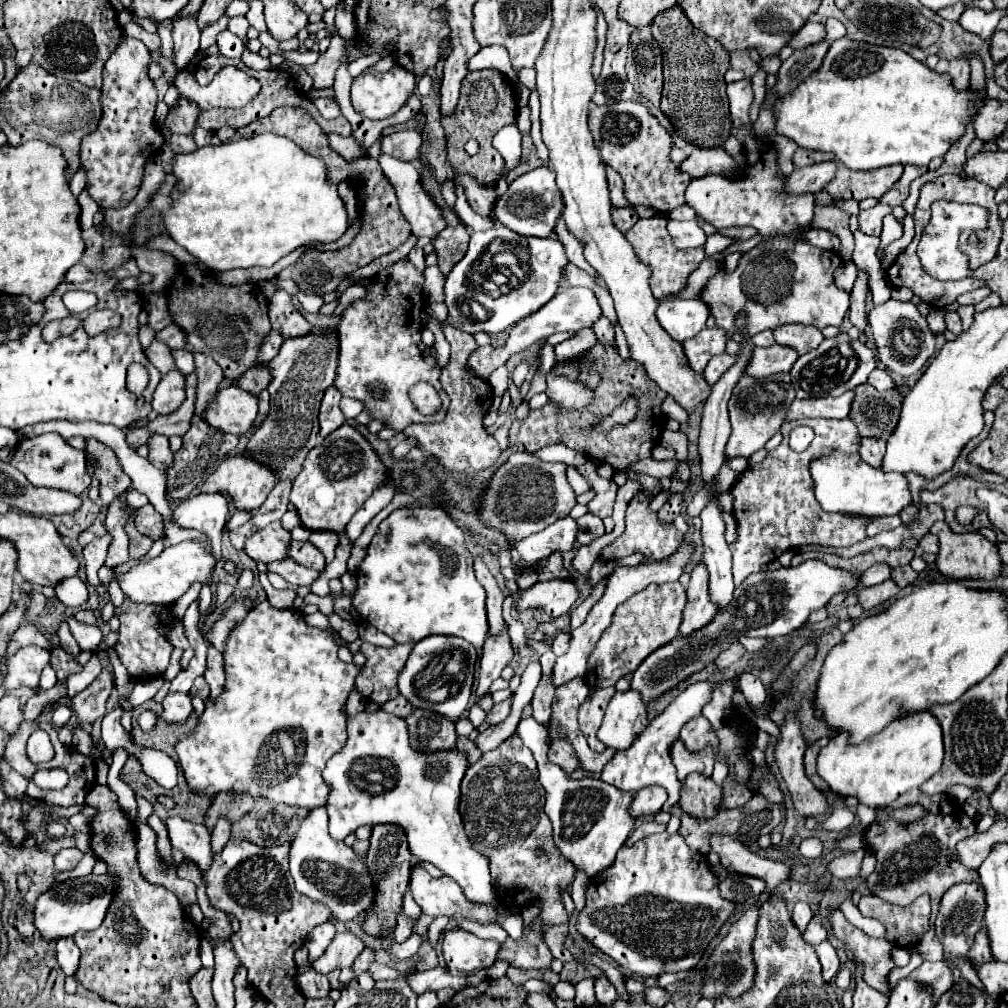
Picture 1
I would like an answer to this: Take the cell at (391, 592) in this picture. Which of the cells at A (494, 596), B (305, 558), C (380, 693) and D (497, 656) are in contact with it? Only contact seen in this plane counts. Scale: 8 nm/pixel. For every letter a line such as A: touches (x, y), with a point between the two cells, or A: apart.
A: touches (485, 593)
B: apart
C: touches (404, 643)
D: touches (484, 639)

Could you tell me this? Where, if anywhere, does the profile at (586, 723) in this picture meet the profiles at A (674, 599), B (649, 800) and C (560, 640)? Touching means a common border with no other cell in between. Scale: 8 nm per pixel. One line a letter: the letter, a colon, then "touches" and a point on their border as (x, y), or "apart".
A: touches (605, 688)
B: apart
C: apart

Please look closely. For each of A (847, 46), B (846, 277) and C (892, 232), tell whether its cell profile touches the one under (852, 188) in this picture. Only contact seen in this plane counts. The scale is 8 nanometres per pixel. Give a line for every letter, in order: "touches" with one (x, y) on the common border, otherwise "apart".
A: touches (872, 169)
B: apart
C: apart

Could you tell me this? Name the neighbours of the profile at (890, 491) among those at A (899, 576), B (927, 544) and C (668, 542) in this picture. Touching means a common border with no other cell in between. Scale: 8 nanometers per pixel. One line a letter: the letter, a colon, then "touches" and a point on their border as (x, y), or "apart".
A: apart
B: apart
C: apart

